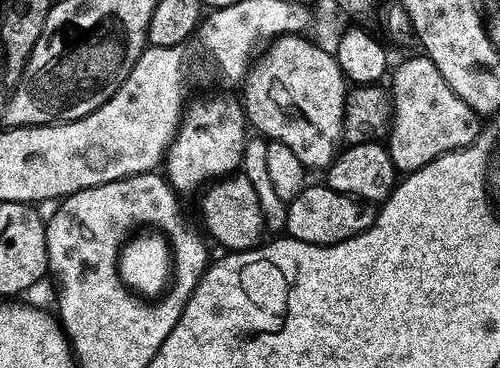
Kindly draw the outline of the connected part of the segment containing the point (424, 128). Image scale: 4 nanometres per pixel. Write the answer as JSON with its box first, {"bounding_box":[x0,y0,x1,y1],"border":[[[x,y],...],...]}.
{"bounding_box":[388,56,480,175],"border":[[[421,56],[404,62],[399,69],[397,66],[392,73],[393,125],[388,134],[388,150],[396,169],[406,175],[428,167],[445,153],[467,149],[480,132],[478,114],[456,95],[436,63],[429,56]]]}

